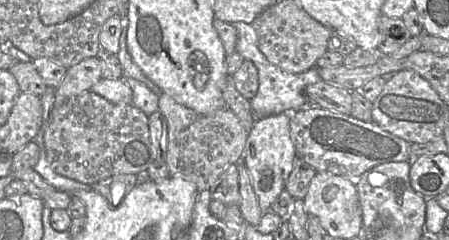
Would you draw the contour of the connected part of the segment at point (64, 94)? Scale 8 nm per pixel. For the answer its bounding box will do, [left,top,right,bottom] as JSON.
[54,57,102,106]

